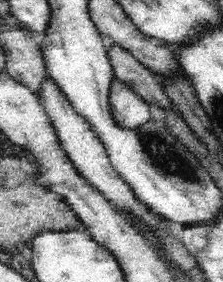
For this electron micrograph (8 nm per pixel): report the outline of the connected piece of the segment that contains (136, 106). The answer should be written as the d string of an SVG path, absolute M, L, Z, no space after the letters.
M115 77L110 84L109 101L112 116L122 128L138 128L152 118L151 104Z

